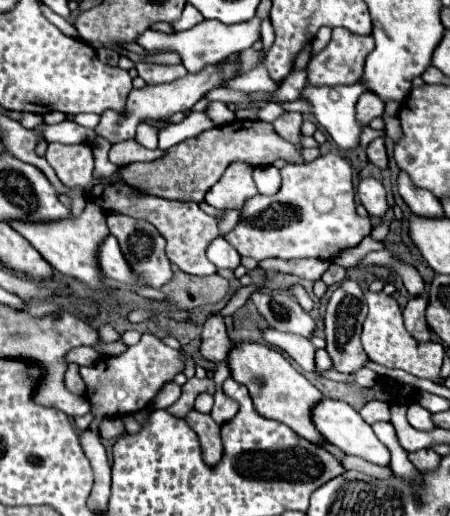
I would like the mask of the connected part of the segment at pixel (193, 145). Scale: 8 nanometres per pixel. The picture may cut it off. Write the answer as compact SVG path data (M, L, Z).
M234 120L226 126L216 126L198 134L198 138L188 138L172 146L162 158L152 162L134 162L120 168L120 176L126 184L150 192L152 196L182 200L182 202L202 202L206 190L222 176L222 172L232 162L246 162L250 166L268 166L274 160L284 158L292 164L304 163L303 156L295 146L286 142L272 124L260 120Z

